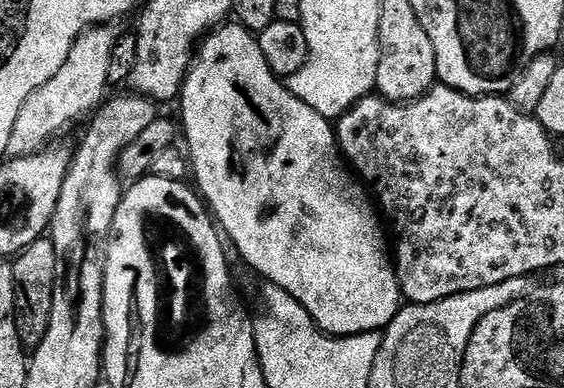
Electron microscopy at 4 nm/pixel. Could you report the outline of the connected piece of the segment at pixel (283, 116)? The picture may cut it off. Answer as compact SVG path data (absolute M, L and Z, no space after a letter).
M225 22L219 28L209 31L199 45L194 56L194 63L184 79L184 85L178 97L179 104L180 116L184 119L182 136L183 139L184 136L188 139L186 152L190 157L190 172L194 180L196 176L195 187L205 205L210 209L215 223L222 229L223 235L227 239L229 236L233 246L240 251L241 258L258 275L265 276L263 279L267 283L277 284L279 288L289 292L308 311L313 322L329 336L357 336L363 332L380 332L387 328L389 322L401 310L402 293L400 280L396 277L396 265L390 255L390 240L386 235L381 213L373 197L366 191L365 185L350 171L341 153L340 143L336 141L333 121L318 114L318 110L310 110L306 102L294 98L287 83L270 70L270 62L266 62L266 54L262 54L259 39L239 22Z

